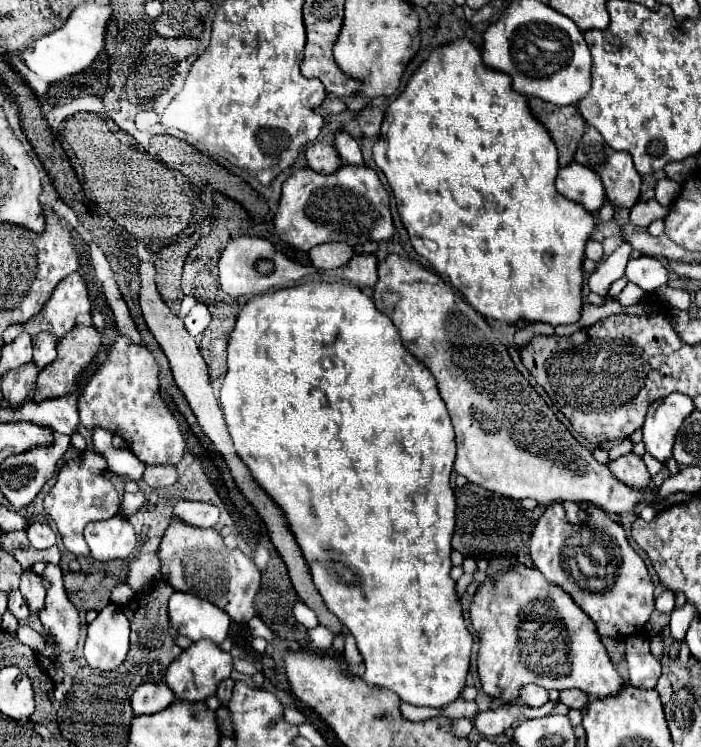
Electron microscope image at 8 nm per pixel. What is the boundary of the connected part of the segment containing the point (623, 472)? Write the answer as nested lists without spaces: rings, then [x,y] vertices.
[[[627,453],[627,455],[621,455],[619,459],[611,461],[609,469],[617,479],[621,479],[623,483],[627,483],[631,487],[645,487],[645,485],[649,485],[649,479],[651,479],[643,459],[635,453]]]

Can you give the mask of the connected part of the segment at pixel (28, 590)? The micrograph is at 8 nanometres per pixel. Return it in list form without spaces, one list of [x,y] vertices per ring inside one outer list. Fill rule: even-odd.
[[[31,569],[23,573],[19,591],[21,591],[23,599],[27,601],[31,613],[37,613],[37,611],[41,611],[41,607],[45,607],[45,589],[41,587],[39,577]]]

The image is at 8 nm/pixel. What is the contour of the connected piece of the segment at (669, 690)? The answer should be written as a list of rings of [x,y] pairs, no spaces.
[[[661,675],[661,677],[659,677],[659,681],[657,681],[655,689],[659,691],[659,695],[661,695],[661,703],[663,703],[663,705],[673,697],[673,687],[671,687],[671,683],[669,683],[669,679],[667,679],[665,675]]]

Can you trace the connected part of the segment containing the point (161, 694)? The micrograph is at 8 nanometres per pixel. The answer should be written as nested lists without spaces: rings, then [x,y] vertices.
[[[143,683],[131,695],[131,707],[135,715],[159,713],[173,703],[175,695],[167,683]]]

